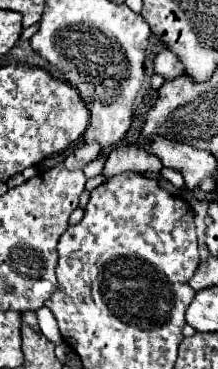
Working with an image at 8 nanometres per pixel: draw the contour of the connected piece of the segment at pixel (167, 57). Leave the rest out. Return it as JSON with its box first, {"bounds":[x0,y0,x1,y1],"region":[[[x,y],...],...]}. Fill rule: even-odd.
{"bounds":[154,50,184,82],"region":[[[162,50],[162,52],[156,56],[154,72],[160,74],[160,76],[168,82],[168,80],[174,80],[174,78],[182,76],[182,74],[184,74],[184,68],[182,68],[180,60],[178,60],[170,50]]]}

